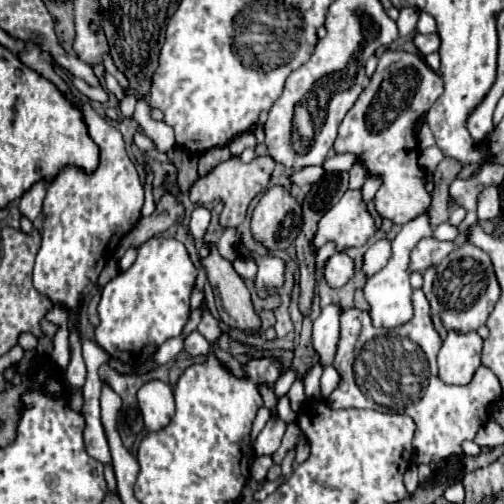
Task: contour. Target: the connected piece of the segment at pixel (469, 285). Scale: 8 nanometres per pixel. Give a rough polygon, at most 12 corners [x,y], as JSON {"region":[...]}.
{"region":[[472,242],[436,268],[446,330],[484,326],[500,298],[490,256]]}

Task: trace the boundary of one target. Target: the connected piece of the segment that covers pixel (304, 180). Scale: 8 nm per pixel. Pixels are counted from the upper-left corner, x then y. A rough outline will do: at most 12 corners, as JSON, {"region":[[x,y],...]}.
{"region":[[308,166],[292,174],[296,184],[316,184],[326,176],[322,166]]}

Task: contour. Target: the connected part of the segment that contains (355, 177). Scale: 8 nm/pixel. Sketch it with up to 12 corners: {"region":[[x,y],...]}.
{"region":[[360,162],[350,168],[350,190],[358,190],[366,180]]}

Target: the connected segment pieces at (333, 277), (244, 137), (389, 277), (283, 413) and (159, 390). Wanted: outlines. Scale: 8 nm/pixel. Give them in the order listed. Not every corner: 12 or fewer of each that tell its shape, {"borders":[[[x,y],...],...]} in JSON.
{"borders":[[[336,252],[324,268],[332,288],[354,276],[354,260]],[[240,134],[228,144],[234,156],[244,148],[254,148],[252,134]],[[428,216],[402,226],[390,262],[364,286],[386,330],[412,318],[410,252],[432,236]],[[288,395],[277,401],[278,416],[287,424],[296,421]],[[150,380],[138,390],[148,432],[168,426],[174,394],[166,382]]]}

